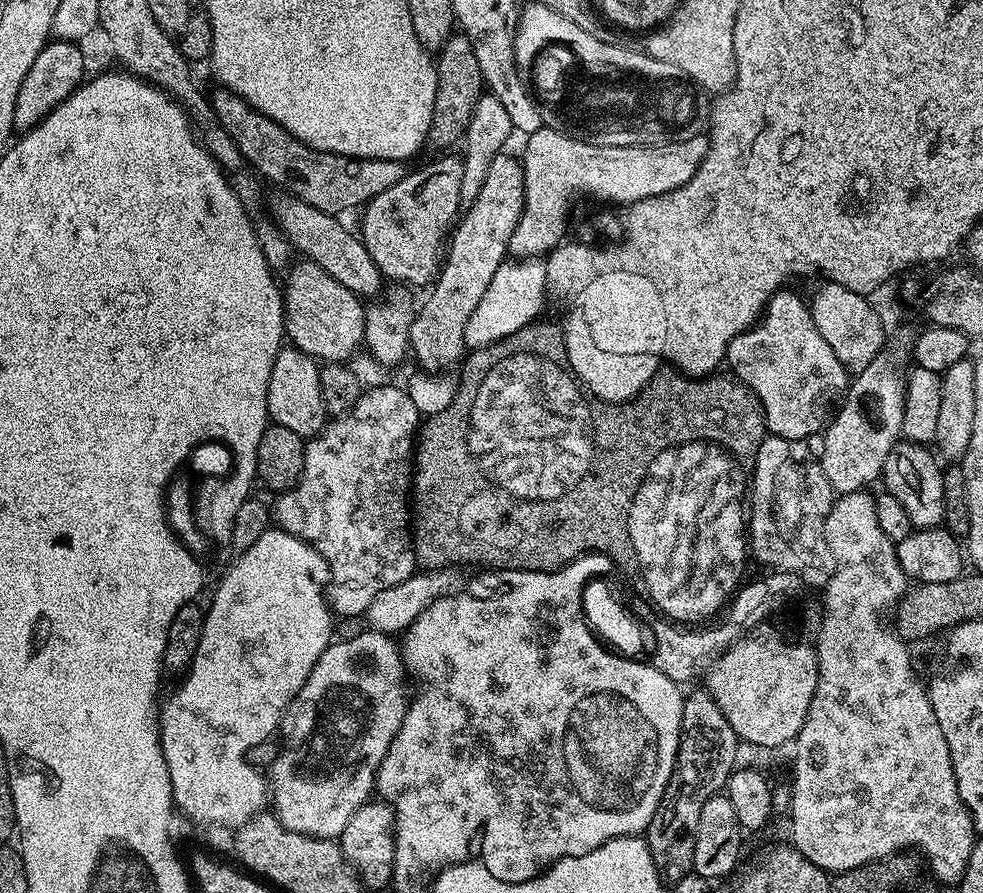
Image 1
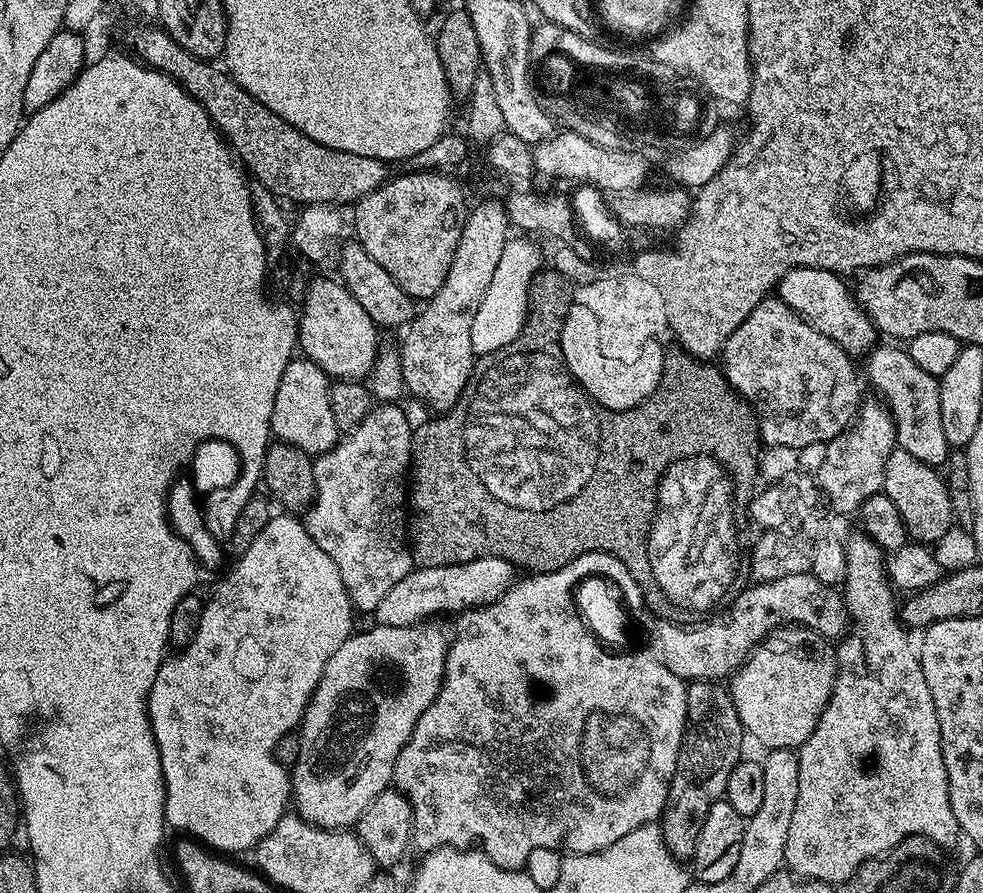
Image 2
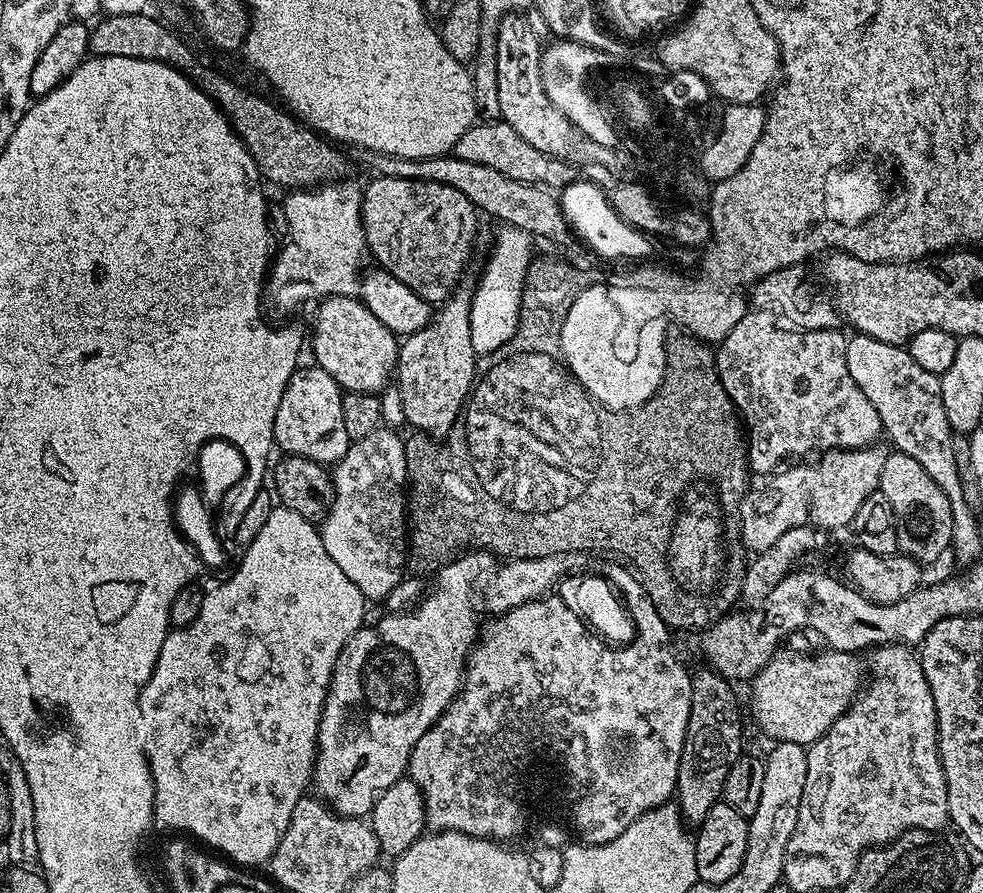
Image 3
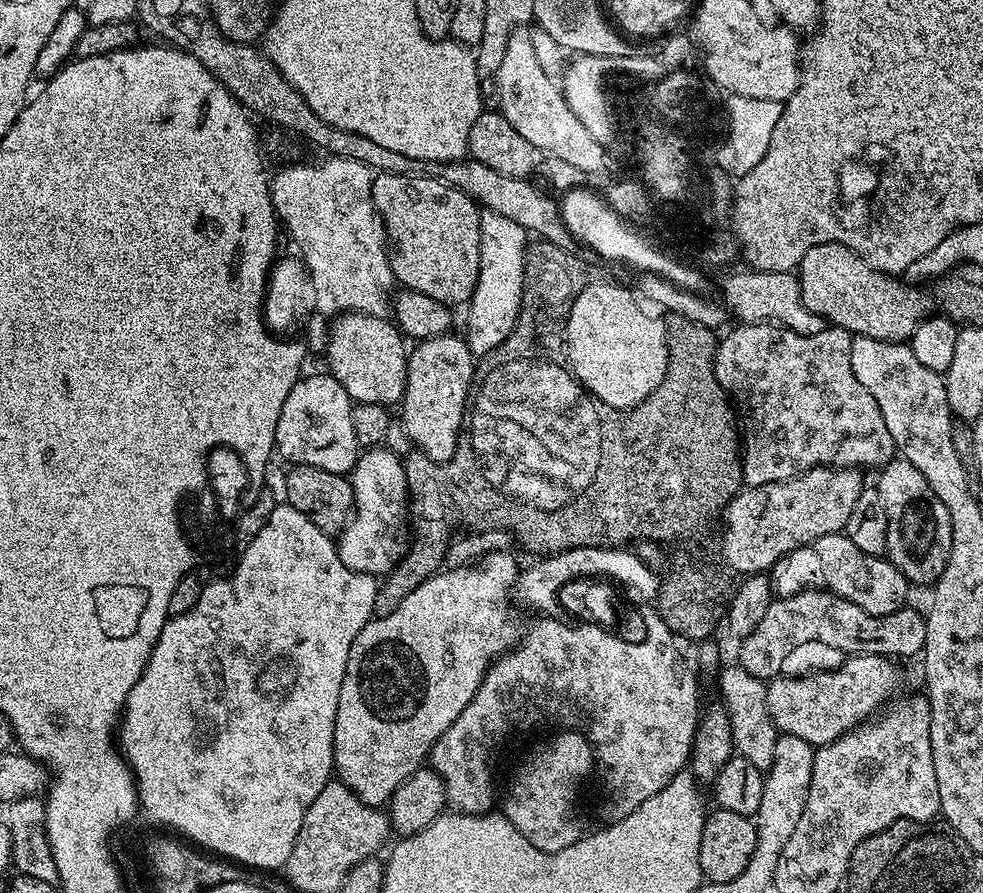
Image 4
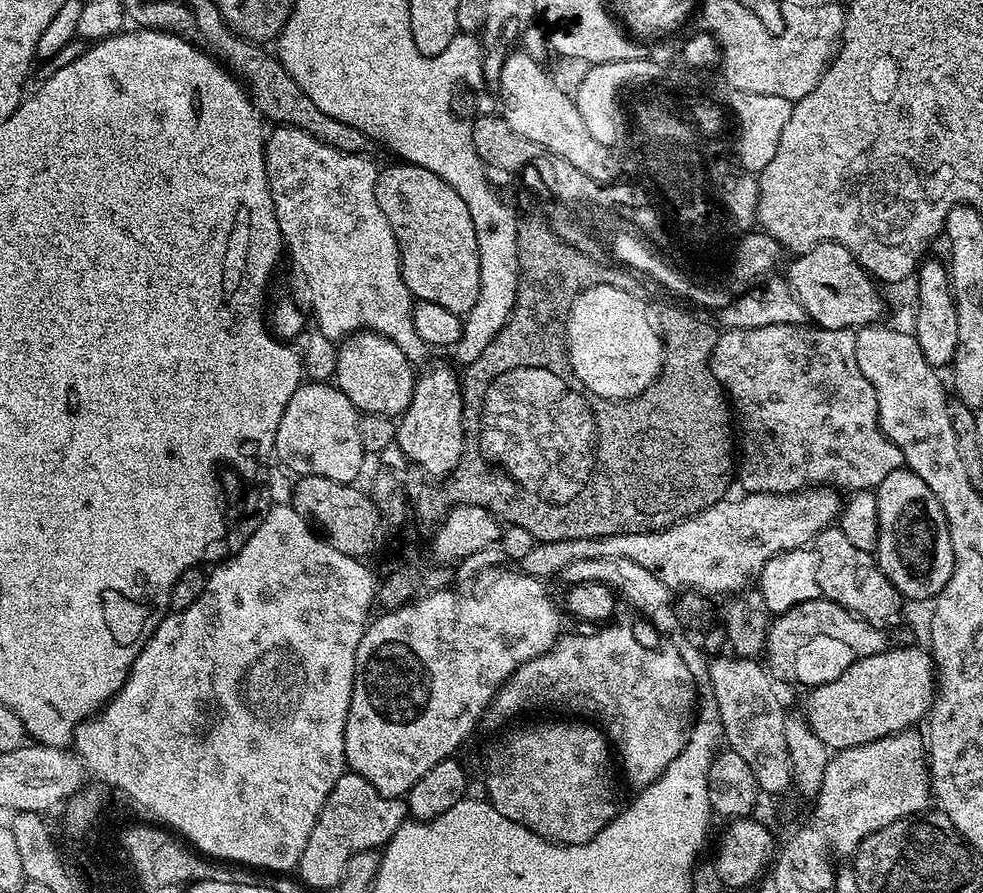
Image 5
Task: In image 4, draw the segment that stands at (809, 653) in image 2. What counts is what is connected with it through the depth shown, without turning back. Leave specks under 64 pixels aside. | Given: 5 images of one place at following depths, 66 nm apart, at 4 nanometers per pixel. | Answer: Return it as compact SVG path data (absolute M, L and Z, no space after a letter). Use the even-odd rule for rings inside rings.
M852 654L845 664L829 672L812 672L809 676L788 676L781 674L767 685L767 701L770 718L783 735L802 738L802 742L813 746L829 744L846 735L851 728L875 717L889 703L896 688L896 668L887 656L865 656Z

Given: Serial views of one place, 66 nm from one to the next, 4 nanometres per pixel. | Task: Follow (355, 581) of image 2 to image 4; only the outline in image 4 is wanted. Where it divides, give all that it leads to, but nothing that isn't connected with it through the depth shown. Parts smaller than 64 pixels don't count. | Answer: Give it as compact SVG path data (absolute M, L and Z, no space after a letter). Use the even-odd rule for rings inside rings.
M386 446L361 451L350 473L354 511L338 536L338 551L350 570L383 578L400 564L410 541L409 492L404 461Z

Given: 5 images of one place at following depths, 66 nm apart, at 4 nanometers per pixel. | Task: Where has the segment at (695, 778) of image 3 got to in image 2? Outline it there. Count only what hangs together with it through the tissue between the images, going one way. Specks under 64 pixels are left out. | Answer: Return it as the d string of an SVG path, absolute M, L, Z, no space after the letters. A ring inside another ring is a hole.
M695 680L688 684L686 694L687 722L684 723L680 753L672 781L668 787L668 801L664 803L660 833L672 855L681 862L691 861L698 846L698 834L710 806L715 800L724 799L730 770L740 763L740 738L745 731L733 704L731 691L721 683Z

